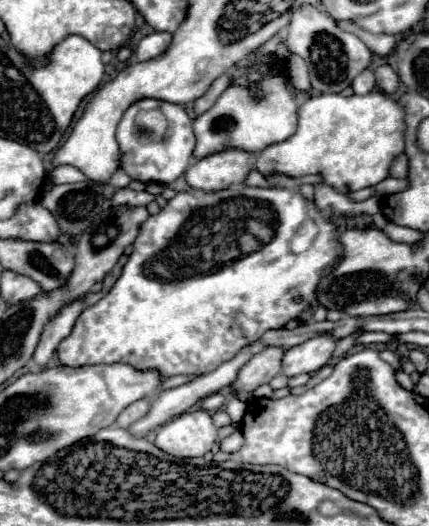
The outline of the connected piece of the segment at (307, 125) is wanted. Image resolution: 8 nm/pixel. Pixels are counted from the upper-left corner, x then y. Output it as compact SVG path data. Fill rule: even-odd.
M384 91L366 95L316 95L308 97L298 109L296 133L276 145L256 153L254 167L262 175L282 173L290 177L322 175L338 191L342 187L358 191L374 187L390 173L390 163L404 153L404 107Z

